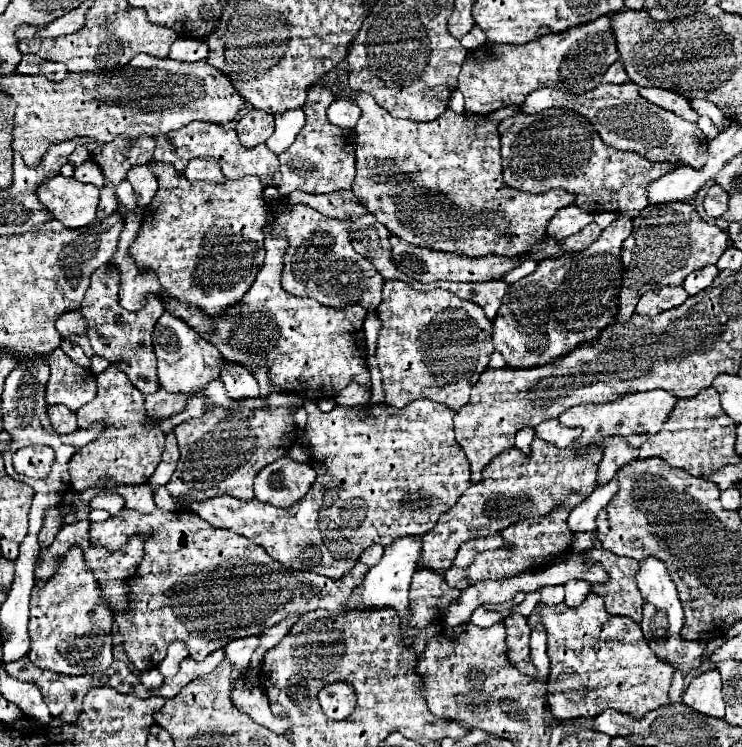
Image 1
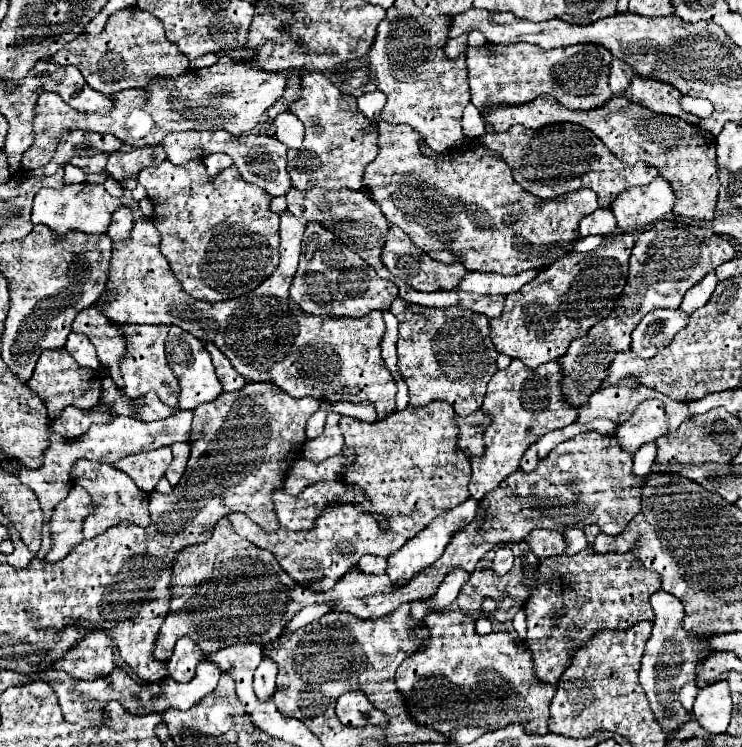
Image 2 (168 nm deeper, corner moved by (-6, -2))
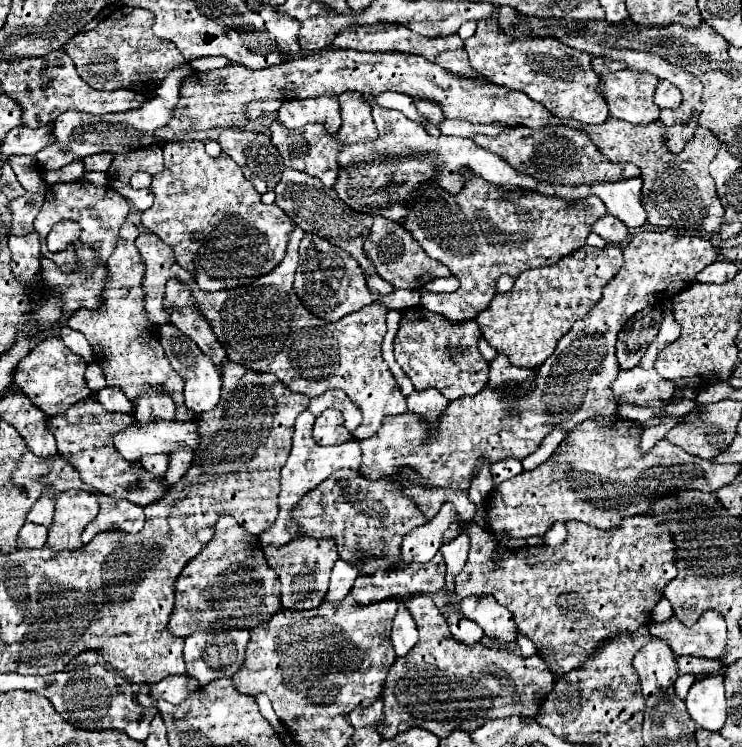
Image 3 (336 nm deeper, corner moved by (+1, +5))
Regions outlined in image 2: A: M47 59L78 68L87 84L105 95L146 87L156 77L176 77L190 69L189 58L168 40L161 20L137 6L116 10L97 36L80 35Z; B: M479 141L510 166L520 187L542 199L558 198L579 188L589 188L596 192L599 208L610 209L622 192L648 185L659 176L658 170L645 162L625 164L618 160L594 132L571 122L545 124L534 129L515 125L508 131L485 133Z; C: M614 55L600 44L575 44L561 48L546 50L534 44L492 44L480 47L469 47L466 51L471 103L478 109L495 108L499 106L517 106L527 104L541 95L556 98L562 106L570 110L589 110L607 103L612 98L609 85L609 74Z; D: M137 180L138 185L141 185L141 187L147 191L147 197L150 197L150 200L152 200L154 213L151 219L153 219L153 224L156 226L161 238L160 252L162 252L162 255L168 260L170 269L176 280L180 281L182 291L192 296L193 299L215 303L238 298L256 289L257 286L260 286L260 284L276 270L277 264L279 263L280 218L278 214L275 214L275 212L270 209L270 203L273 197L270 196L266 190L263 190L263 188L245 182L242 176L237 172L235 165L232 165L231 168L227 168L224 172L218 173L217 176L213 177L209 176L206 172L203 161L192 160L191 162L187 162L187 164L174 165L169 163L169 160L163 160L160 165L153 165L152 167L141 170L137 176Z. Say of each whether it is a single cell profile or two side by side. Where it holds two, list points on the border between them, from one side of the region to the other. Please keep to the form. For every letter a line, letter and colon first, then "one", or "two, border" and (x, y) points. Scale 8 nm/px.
A: one
B: one
C: one
D: one

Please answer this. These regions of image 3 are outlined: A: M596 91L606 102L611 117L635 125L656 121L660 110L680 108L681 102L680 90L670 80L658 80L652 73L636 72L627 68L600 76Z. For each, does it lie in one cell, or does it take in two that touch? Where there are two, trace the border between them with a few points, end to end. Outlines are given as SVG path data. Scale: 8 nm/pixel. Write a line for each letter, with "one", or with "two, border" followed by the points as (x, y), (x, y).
A: two, border (658, 80), (653, 90), (652, 102), (660, 109)

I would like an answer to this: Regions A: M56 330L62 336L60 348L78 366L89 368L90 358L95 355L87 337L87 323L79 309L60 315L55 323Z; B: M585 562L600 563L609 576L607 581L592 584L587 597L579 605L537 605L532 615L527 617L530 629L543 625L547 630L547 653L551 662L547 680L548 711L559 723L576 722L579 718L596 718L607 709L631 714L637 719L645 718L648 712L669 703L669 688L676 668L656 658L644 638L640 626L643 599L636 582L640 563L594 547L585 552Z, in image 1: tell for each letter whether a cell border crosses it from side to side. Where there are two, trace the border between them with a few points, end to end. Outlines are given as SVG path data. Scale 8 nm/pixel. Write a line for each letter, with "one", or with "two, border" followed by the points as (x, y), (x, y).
A: two, border (62, 339), (69, 339), (78, 345), (89, 358)
B: two, border (589, 593), (599, 595), (604, 608), (609, 613), (627, 616), (639, 623)

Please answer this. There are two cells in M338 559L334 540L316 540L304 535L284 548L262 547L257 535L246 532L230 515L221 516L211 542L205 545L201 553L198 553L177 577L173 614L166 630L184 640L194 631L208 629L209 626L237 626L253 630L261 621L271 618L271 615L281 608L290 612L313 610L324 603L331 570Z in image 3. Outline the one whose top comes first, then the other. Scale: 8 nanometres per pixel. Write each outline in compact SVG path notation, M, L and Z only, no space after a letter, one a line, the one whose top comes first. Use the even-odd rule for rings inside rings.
M230 515L219 517L215 536L182 569L175 588L173 614L166 630L183 640L209 626L253 630L281 609L281 582L265 560L258 536L246 532Z
M304 535L291 541L284 548L263 547L263 554L269 567L274 569L281 582L279 594L281 608L288 609L290 612L304 612L324 603L331 570L339 559L334 540L316 540L314 537Z

